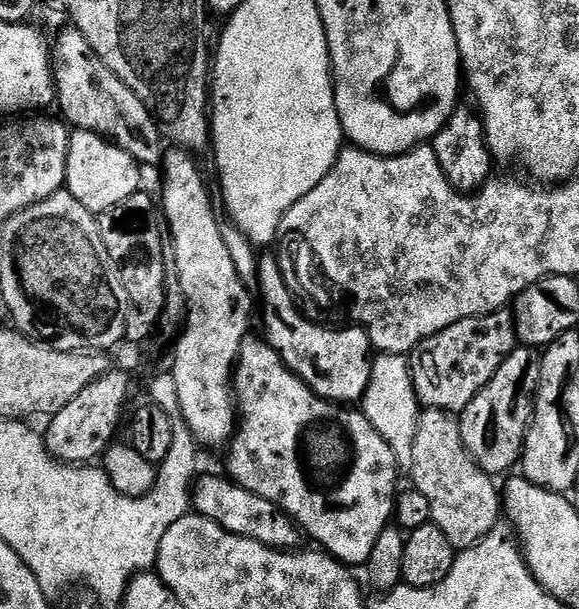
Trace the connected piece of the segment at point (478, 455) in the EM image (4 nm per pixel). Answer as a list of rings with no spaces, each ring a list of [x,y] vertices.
[[[519,345],[496,370],[496,375],[473,398],[459,415],[461,439],[469,454],[486,474],[498,474],[514,467],[522,455],[523,440],[534,417],[542,356],[537,349]]]

